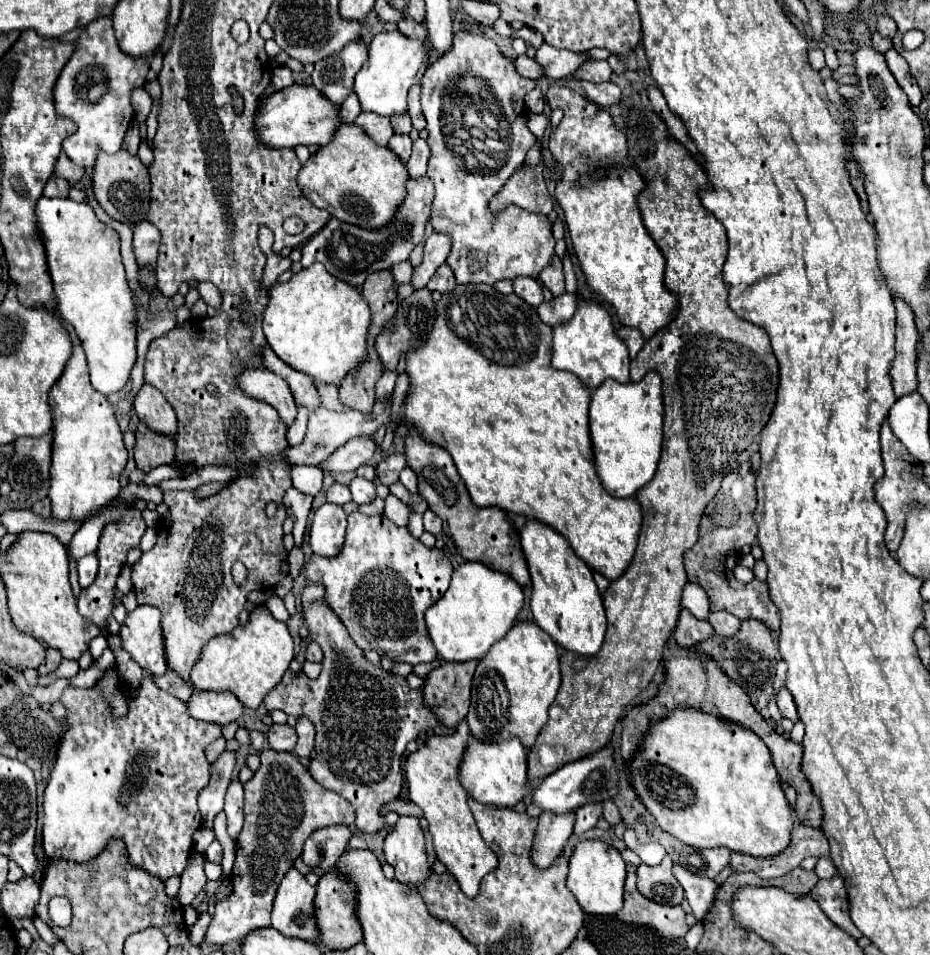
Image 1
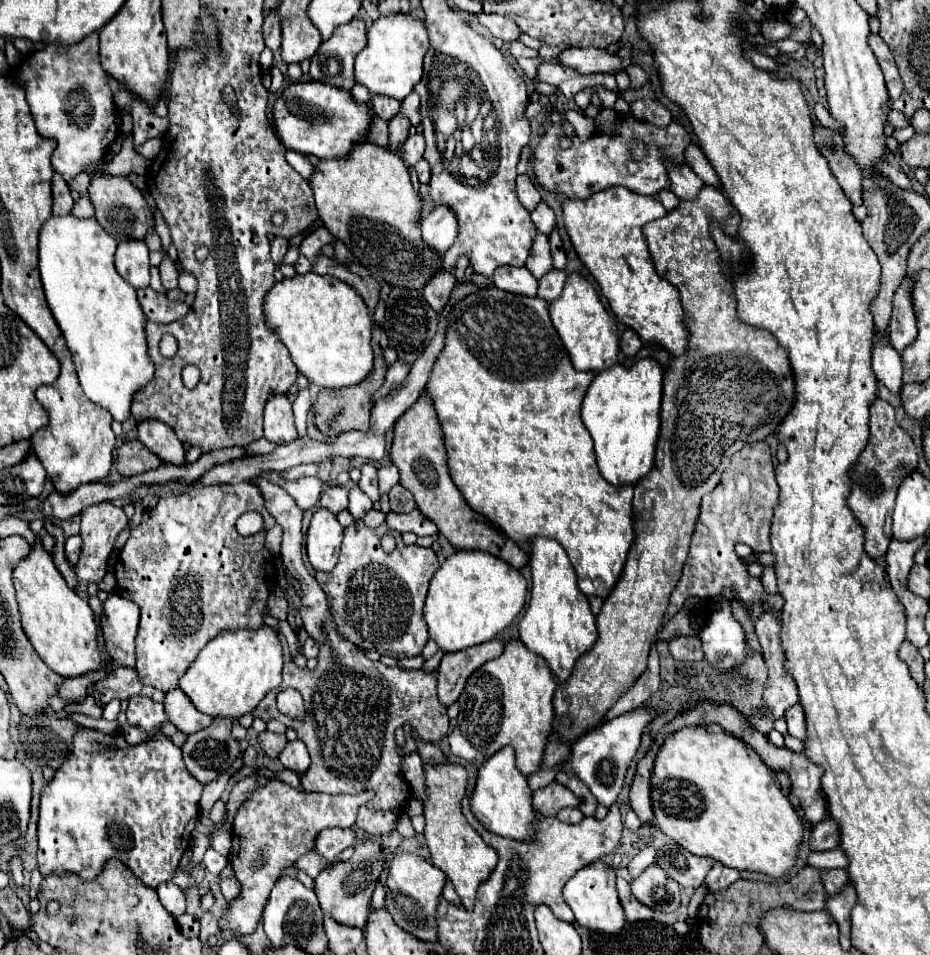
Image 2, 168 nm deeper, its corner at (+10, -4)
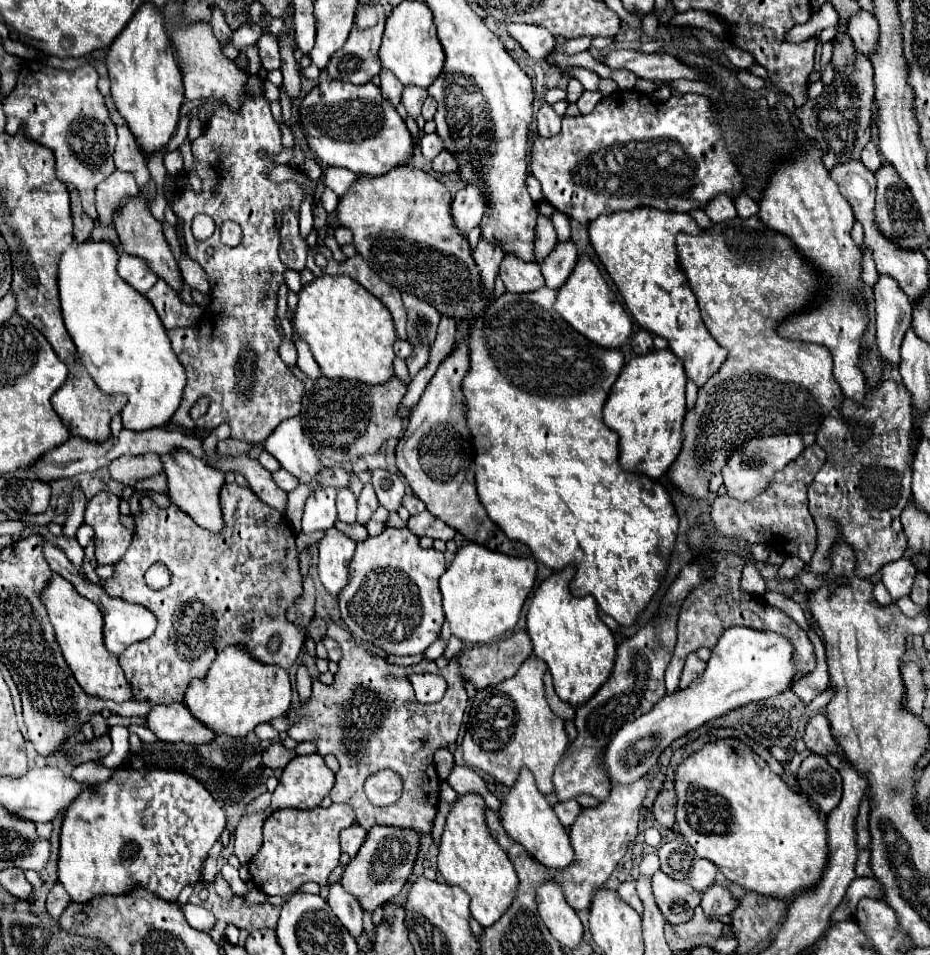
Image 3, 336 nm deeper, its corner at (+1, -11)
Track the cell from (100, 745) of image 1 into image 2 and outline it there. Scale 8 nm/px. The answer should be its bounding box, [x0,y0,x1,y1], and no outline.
[38,696,202,888]

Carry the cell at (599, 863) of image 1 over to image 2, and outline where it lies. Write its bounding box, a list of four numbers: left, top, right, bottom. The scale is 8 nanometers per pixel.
[564,860,626,934]

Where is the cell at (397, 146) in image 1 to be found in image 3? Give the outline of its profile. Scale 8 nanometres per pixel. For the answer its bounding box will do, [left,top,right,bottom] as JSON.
[403,85,427,117]

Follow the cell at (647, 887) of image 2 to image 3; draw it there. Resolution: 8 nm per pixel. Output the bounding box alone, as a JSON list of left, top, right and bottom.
[653,871,701,923]

